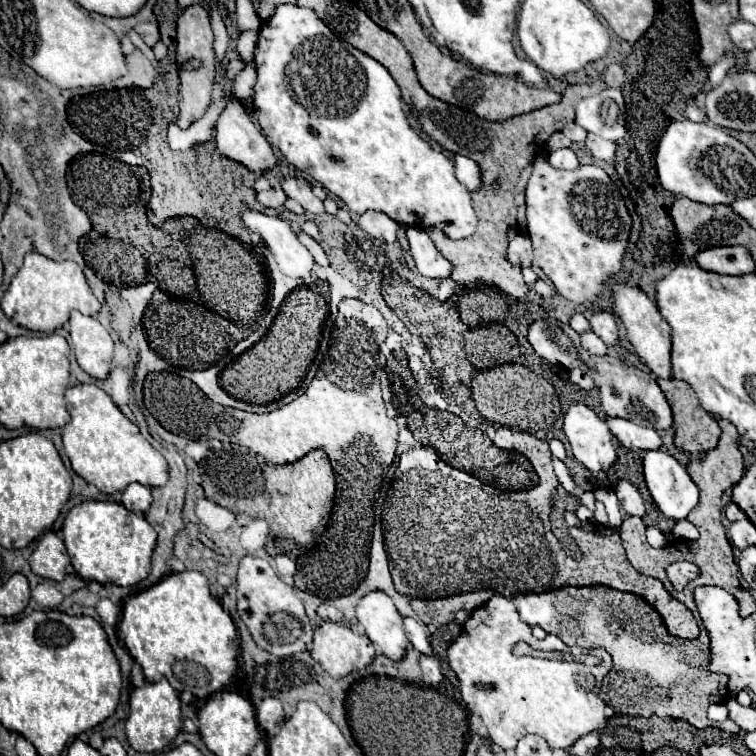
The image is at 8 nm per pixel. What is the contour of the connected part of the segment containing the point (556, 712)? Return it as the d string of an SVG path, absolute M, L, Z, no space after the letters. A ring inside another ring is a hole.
M492 595L488 603L478 607L472 617L466 621L462 635L448 647L448 663L454 669L460 681L460 693L470 713L482 717L484 727L494 745L504 751L516 749L516 743L524 735L540 735L552 749L568 749L576 739L590 731L602 731L606 725L606 703L600 699L596 691L602 687L602 679L612 667L612 657L604 649L582 649L582 647L568 647L556 635L546 635L546 639L536 639L528 623L518 617L516 607L502 595ZM518 641L526 641L532 649L546 651L546 653L562 653L564 657L576 655L594 655L600 657L598 665L584 665L578 661L564 661L564 659L536 659L532 655L514 657L512 647Z

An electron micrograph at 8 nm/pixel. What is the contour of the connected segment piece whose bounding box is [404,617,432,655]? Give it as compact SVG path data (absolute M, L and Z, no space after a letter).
M404 617L404 629L406 629L406 635L410 639L410 643L424 655L432 655L432 647L430 647L430 641L426 637L426 631L424 631L424 625L418 623L416 619L412 617Z

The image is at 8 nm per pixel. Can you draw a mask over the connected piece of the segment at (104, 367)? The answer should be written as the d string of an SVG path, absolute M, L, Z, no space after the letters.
M70 313L70 337L78 365L94 379L106 379L112 367L114 341L110 333L92 317Z

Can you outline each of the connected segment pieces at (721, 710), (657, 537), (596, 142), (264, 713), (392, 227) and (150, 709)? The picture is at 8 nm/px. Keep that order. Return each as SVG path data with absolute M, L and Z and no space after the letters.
M724 703L710 705L710 707L708 707L708 717L710 717L712 721L724 721L724 719L728 719L728 709L726 709L726 705L724 705Z
M648 527L646 529L646 539L652 547L664 547L666 545L666 539L664 539L664 533L660 533L656 527Z
M588 133L586 137L586 147L590 149L590 153L596 157L596 159L602 159L602 161L608 161L608 163L614 163L614 155L616 155L616 143L614 141L606 141L594 133Z
M266 697L256 705L256 719L264 731L274 731L284 717L282 703L276 697Z
M366 211L364 215L360 215L358 225L372 237L382 239L384 243L394 243L396 241L396 229L398 223L392 221L386 213L380 211Z
M160 679L158 683L148 683L132 691L130 715L126 721L126 737L132 749L148 753L162 751L180 733L180 729L182 729L182 715L180 715L178 691L166 679Z

